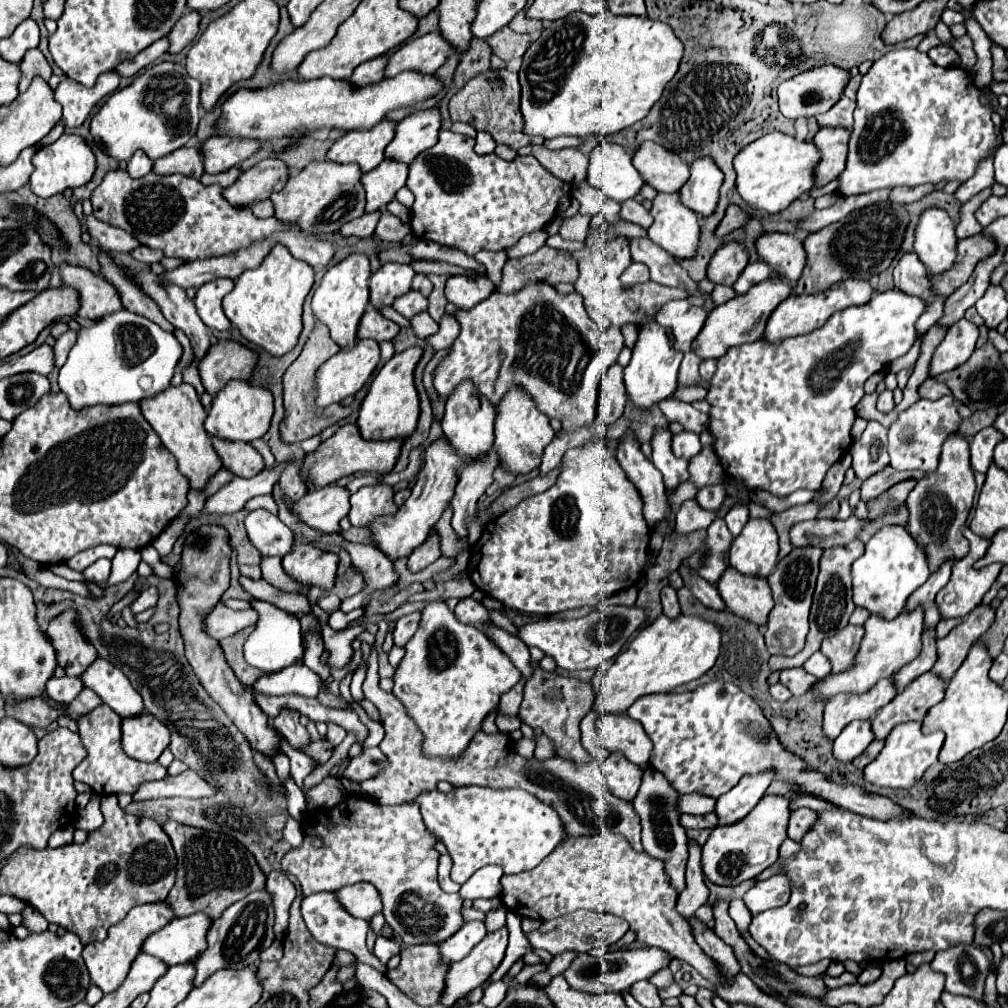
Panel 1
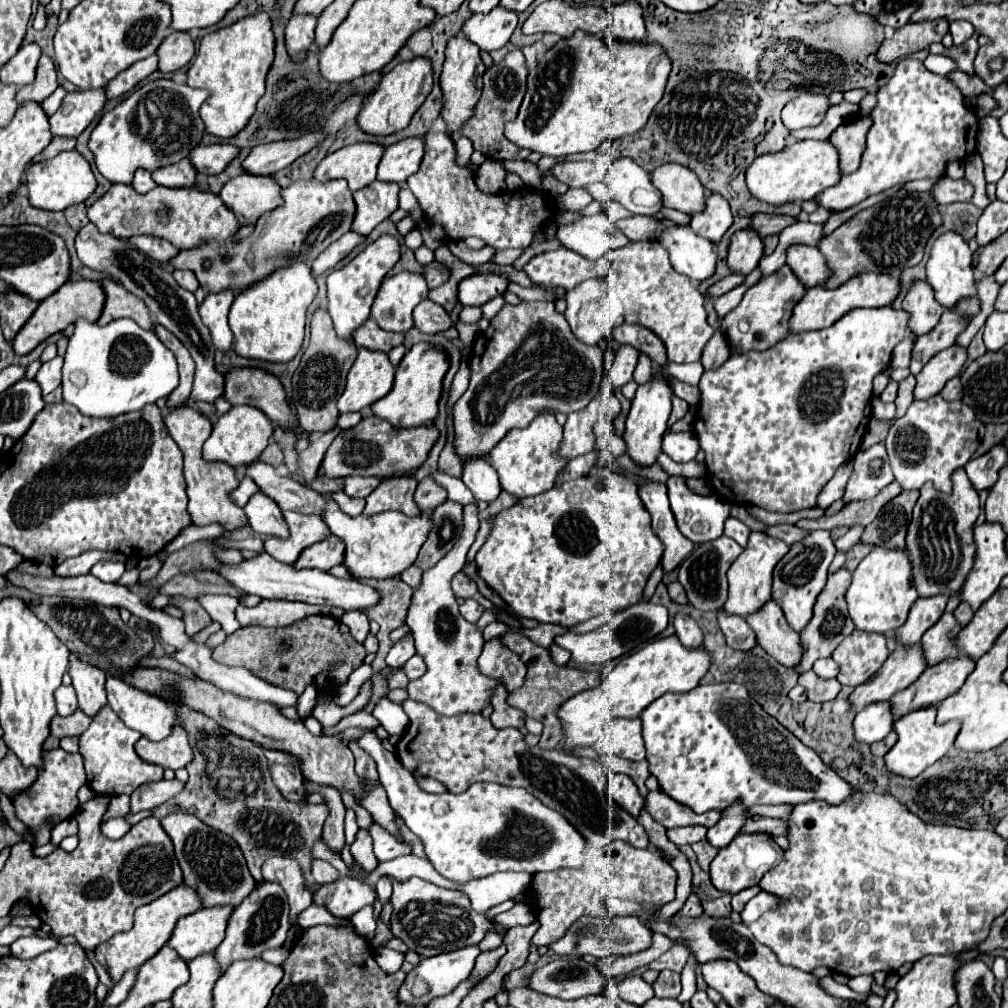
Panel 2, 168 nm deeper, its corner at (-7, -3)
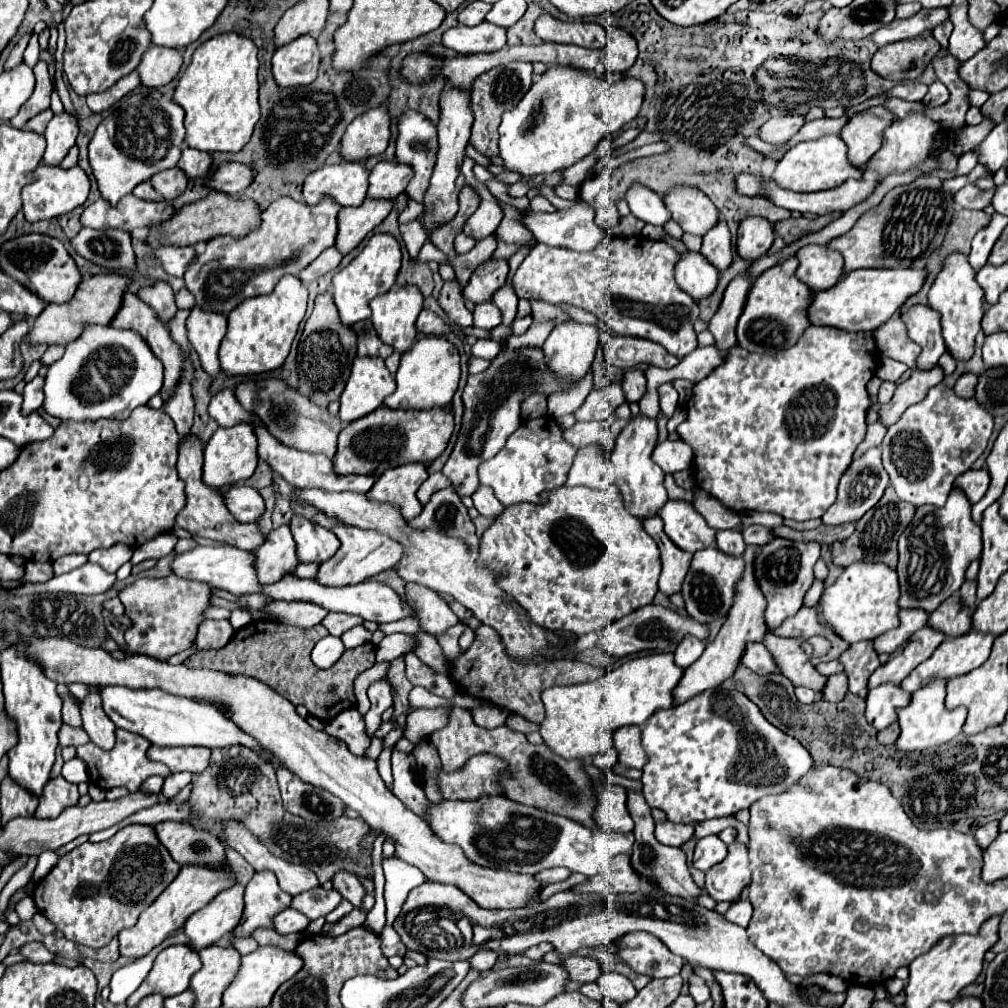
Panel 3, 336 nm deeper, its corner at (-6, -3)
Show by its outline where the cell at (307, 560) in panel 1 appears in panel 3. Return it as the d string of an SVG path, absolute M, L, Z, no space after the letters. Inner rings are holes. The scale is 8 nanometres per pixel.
M292 516L290 532L294 534L296 554L300 562L322 564L324 560L332 558L340 548L340 540L334 536L332 530L324 530L322 526L312 524L306 518Z

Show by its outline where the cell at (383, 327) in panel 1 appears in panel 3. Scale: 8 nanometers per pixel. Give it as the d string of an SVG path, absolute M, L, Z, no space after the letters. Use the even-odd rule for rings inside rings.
M370 320L356 322L354 330L358 334L358 356L378 356L378 358L388 358L392 354L390 346L380 342L374 326Z

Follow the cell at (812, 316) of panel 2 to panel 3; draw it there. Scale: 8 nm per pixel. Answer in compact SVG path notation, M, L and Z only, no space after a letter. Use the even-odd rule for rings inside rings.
M862 268L846 274L834 288L816 292L808 318L816 326L832 326L850 332L876 330L900 310L900 306L920 292L928 276L926 268Z

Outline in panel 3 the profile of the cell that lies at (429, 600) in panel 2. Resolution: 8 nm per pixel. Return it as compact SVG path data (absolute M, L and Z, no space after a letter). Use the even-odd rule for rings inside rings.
M414 582L406 584L406 600L414 602L412 606L416 608L416 618L420 620L422 628L432 636L438 636L446 628L458 624L458 618L450 610L450 606L426 586Z

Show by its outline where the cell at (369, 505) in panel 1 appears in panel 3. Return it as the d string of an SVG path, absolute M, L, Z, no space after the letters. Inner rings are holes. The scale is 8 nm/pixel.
M410 462L398 468L386 470L376 484L370 488L368 498L378 502L394 502L400 506L406 520L412 520L422 510L422 504L416 498L416 490L428 478L426 464Z

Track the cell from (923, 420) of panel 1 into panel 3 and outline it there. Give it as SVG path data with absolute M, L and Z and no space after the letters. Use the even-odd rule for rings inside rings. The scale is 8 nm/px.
M946 384L930 388L928 396L910 406L902 418L892 424L882 442L882 464L890 476L896 494L918 506L944 506L956 476L972 468L978 456L986 450L994 428L994 416L978 406L976 400L964 400Z

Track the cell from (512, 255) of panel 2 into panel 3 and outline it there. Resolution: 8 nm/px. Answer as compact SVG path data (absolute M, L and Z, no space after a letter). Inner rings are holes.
M446 282L446 284L444 284L442 294L440 294L440 298L438 298L438 304L444 308L446 316L448 316L450 320L454 320L458 326L462 326L462 328L474 326L474 322L472 322L472 312L468 312L466 306L464 306L464 300L462 300L458 282Z

